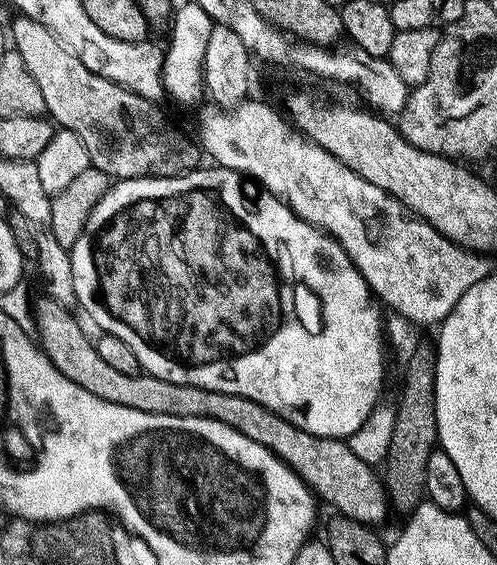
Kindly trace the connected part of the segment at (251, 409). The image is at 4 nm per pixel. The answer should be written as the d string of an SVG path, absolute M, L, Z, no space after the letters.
M49 297L41 298L34 303L34 331L38 345L54 367L64 377L69 377L76 387L87 389L96 397L102 397L111 403L142 409L143 412L162 413L164 416L200 416L230 425L243 436L250 437L252 441L257 441L279 456L323 502L325 499L330 506L337 507L340 510L337 512L343 518L377 525L376 523L390 515L388 488L385 487L377 468L358 457L343 438L331 439L306 433L306 429L298 429L298 425L278 417L272 410L256 401L250 401L249 398L238 397L237 394L163 381L147 373L121 373L97 355L95 342L88 339L69 308Z

